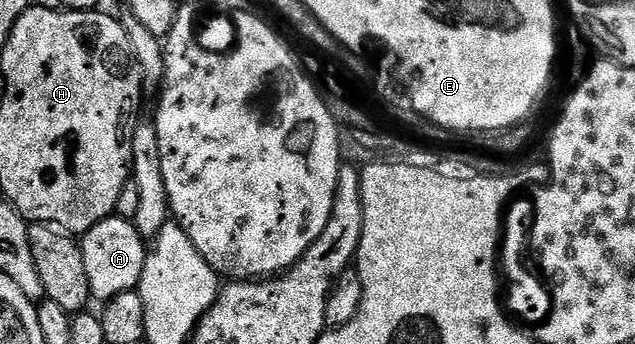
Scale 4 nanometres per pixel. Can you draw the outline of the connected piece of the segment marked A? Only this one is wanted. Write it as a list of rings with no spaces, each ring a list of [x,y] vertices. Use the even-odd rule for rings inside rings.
[[[117,214],[110,216],[89,228],[81,237],[80,243],[84,270],[88,270],[90,294],[95,301],[105,302],[114,296],[137,289],[144,274],[148,244],[131,221]]]

